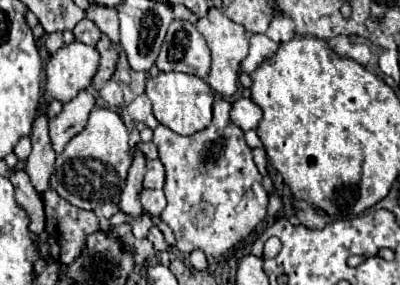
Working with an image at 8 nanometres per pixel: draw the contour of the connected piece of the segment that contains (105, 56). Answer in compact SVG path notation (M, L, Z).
M106 35L100 37L100 41L96 43L96 49L100 53L100 65L98 65L98 71L96 71L90 87L96 89L96 91L100 91L104 87L104 83L112 77L118 55L116 55L116 49L114 49L114 45L110 43L110 39Z

